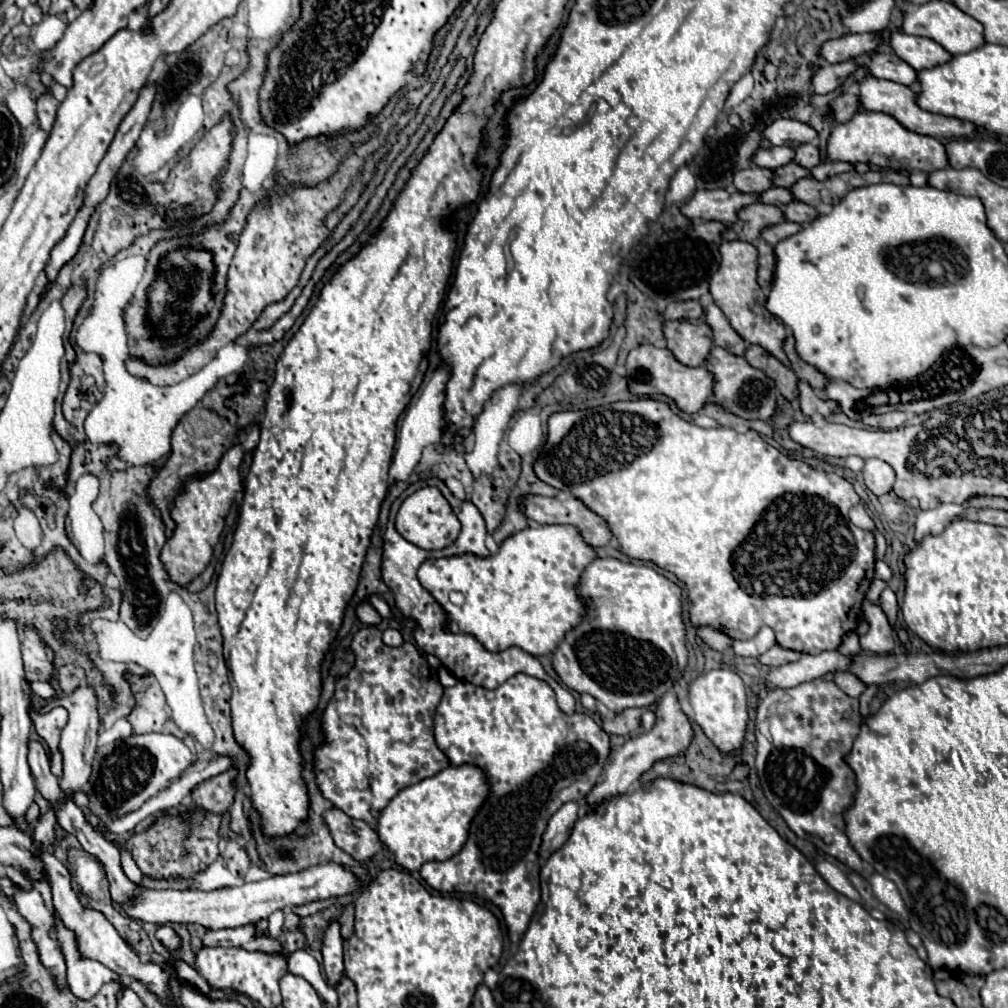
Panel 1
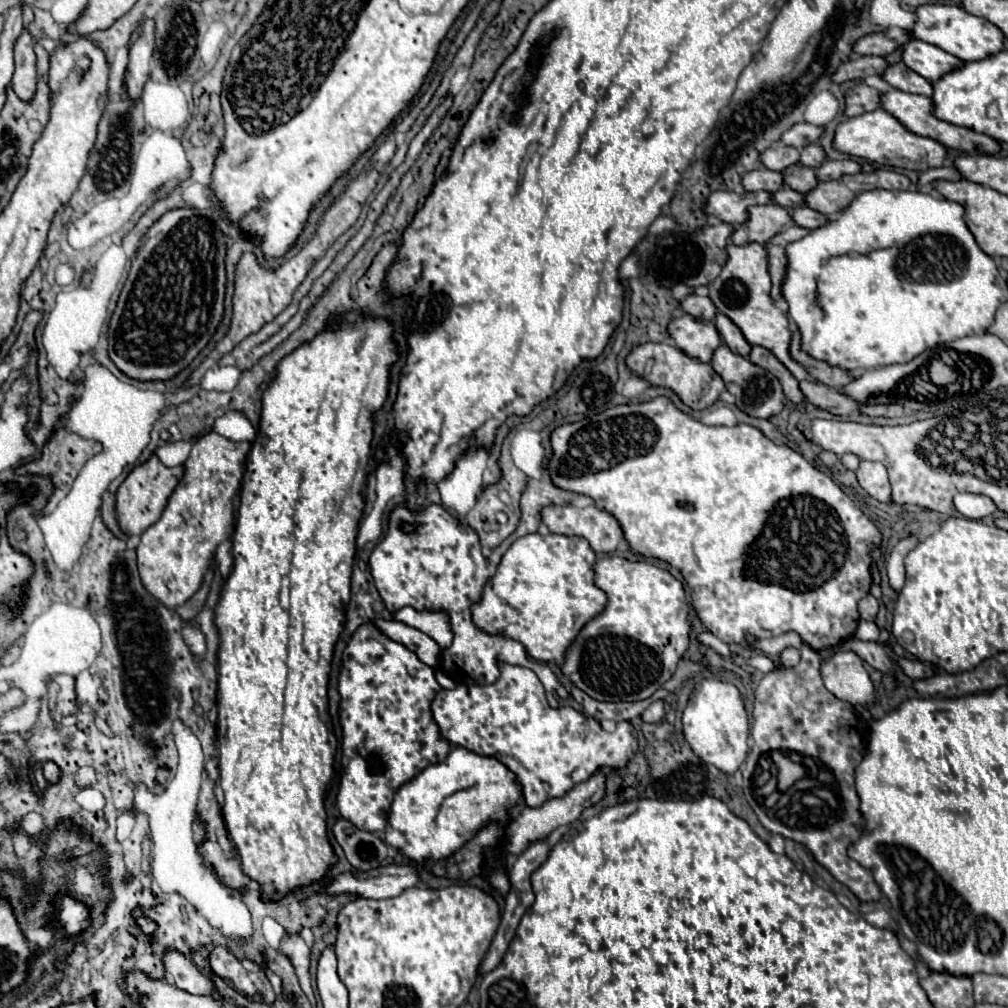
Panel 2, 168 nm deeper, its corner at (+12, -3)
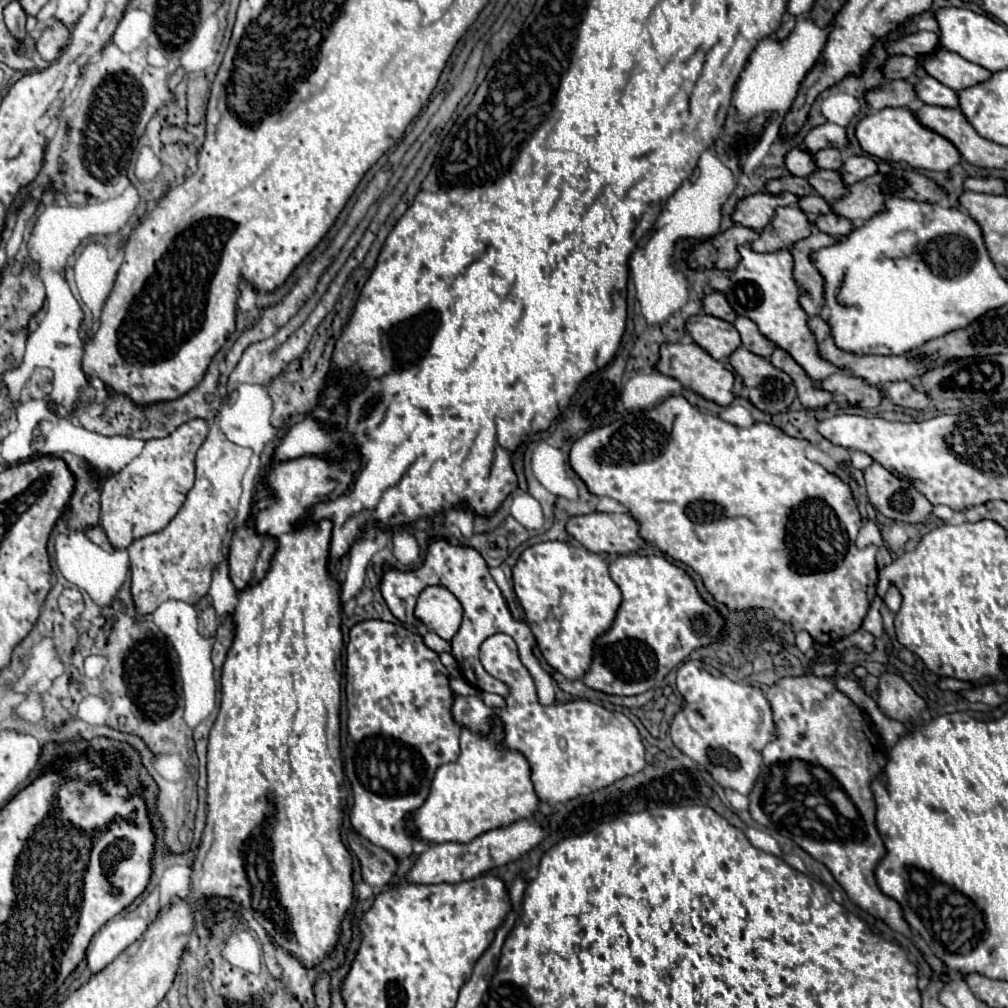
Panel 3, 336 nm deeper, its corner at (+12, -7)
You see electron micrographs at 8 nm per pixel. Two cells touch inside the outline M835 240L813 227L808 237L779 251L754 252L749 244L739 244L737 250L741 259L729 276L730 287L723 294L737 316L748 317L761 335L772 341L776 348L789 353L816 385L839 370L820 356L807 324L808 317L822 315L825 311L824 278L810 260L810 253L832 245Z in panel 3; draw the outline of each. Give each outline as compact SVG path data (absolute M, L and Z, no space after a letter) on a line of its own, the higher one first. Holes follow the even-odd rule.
M813 227L808 237L796 241L789 247L793 257L792 278L800 291L798 304L808 317L822 315L825 311L823 308L824 278L820 276L820 272L810 260L810 253L832 245L835 240L833 236Z
M739 244L737 250L741 259L729 276L730 287L723 294L730 308L737 316L748 317L757 325L761 335L772 341L776 348L789 353L804 369L807 378L816 385L839 372L838 368L820 356L814 336L808 328L808 316L798 304L800 291L792 278L793 257L789 248L762 253L752 251L749 244Z

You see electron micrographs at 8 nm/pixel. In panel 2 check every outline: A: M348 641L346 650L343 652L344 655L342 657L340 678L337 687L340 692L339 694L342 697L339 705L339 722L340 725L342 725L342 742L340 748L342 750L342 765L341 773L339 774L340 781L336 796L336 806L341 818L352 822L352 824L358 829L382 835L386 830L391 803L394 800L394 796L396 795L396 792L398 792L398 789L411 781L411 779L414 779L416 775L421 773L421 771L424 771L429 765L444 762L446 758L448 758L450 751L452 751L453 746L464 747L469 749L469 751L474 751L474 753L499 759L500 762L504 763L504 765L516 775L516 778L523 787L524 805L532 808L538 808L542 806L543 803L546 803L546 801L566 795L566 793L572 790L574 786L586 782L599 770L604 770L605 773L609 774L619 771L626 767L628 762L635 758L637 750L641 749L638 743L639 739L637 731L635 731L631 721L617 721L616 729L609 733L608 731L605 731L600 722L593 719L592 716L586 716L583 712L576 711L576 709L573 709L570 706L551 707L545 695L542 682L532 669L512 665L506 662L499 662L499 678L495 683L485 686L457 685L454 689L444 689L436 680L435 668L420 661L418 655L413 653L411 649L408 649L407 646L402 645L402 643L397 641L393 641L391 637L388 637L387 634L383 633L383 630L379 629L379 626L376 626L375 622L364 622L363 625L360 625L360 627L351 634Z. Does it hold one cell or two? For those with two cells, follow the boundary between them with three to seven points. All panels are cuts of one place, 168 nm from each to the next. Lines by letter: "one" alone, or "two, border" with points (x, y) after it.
A: two, border (443, 688), (432, 699), (430, 708), (439, 732), (453, 745)

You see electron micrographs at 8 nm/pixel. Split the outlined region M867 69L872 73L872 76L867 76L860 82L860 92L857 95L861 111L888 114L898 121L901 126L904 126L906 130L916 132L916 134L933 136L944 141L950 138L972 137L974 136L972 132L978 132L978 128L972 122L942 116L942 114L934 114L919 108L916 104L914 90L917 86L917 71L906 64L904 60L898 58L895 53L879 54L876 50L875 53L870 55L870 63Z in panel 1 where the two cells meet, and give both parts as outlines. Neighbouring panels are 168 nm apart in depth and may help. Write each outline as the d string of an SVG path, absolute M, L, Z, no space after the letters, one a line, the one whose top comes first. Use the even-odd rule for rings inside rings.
M876 50L870 55L870 63L867 69L875 78L897 82L911 88L917 86L917 71L906 64L904 60L898 58L895 53L879 54Z
M867 76L859 85L860 92L857 97L861 111L888 114L898 121L901 126L904 126L906 130L916 132L916 134L933 136L934 138L946 141L950 138L972 137L974 136L972 132L978 132L978 128L975 127L972 122L965 122L965 120L958 120L958 118L942 116L942 114L934 114L933 112L928 112L919 108L916 104L914 88L900 85L897 82L875 78L873 76Z

